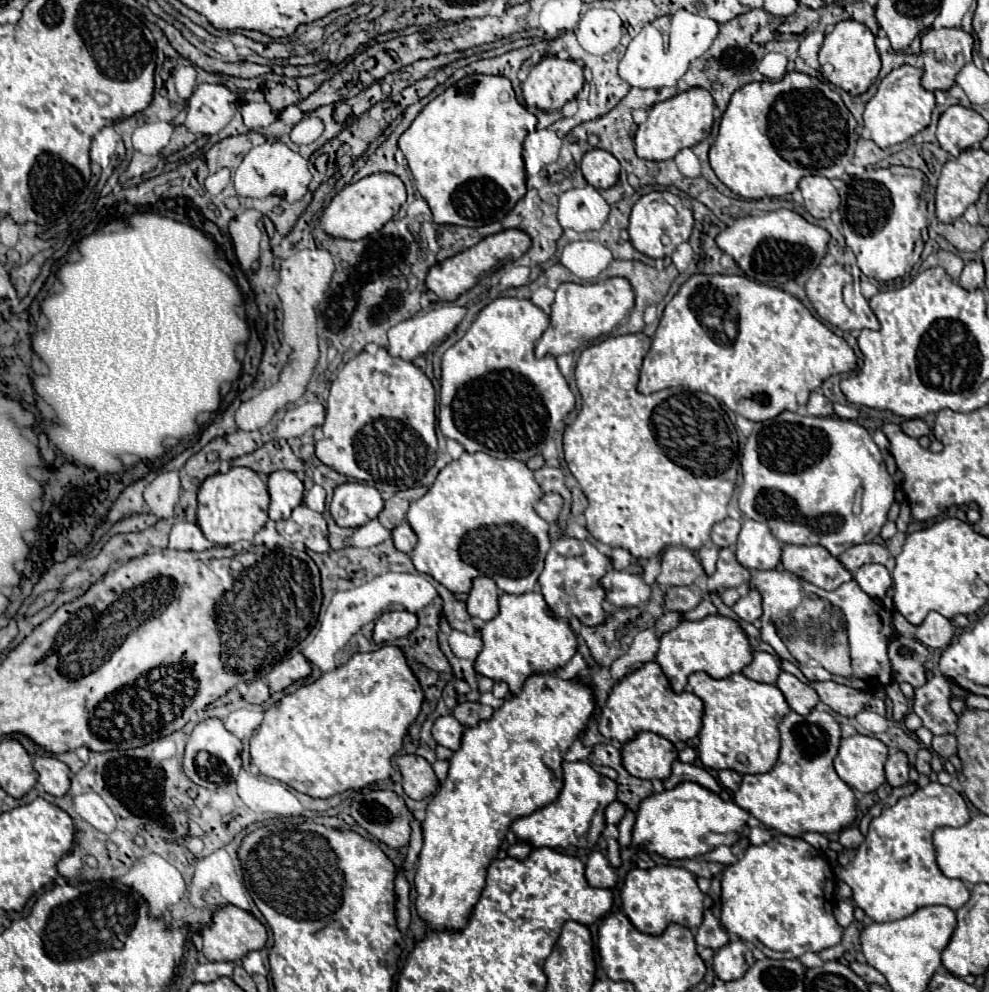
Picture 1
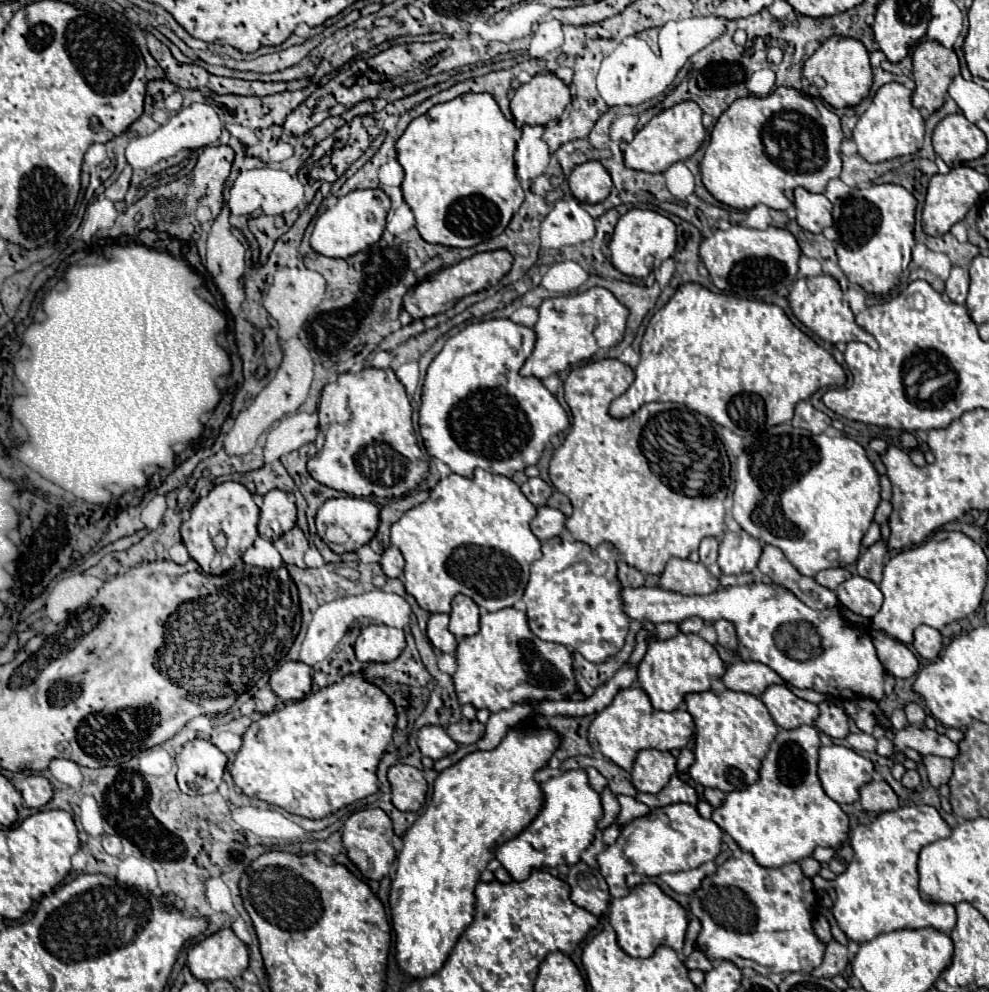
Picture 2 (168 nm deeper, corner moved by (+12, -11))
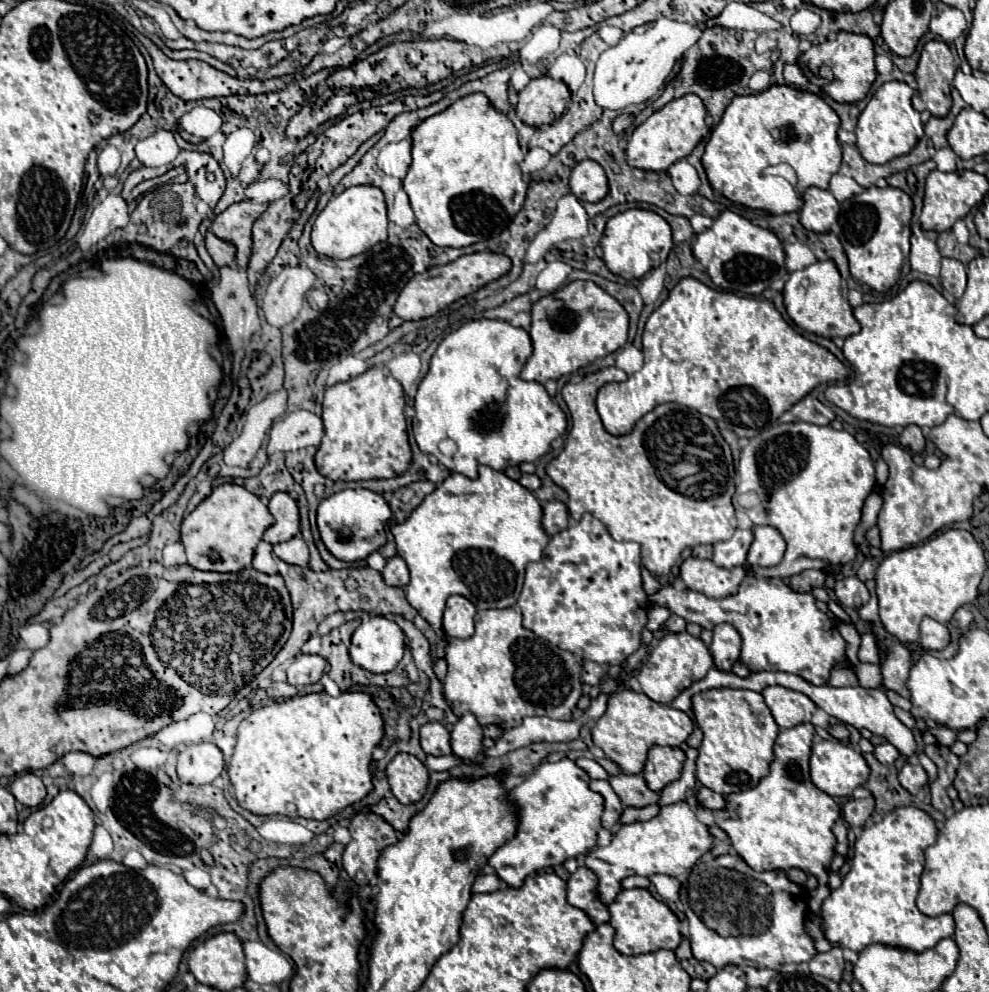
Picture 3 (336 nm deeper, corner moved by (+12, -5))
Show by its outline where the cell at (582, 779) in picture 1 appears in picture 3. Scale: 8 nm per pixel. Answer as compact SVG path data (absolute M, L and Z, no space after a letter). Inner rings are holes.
M559 760L559 762L543 762L535 768L531 776L525 776L525 780L515 786L509 794L509 800L517 806L517 834L509 844L503 844L491 858L489 866L497 872L497 876L507 882L511 888L519 888L523 880L549 866L559 866L567 858L575 858L579 854L585 854L597 846L597 830L601 828L601 812L603 812L603 798L589 788L589 776L573 762L573 760Z

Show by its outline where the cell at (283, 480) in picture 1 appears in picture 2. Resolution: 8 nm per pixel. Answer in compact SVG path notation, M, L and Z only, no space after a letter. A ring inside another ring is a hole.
M269 490L263 496L261 518L259 518L259 536L267 540L279 538L283 532L295 526L295 504L289 500L283 490Z

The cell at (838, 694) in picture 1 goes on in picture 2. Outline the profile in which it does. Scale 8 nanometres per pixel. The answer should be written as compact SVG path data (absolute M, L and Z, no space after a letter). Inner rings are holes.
M823 700L819 706L819 718L817 728L833 738L845 738L849 734L849 716L841 704L835 704L831 700Z

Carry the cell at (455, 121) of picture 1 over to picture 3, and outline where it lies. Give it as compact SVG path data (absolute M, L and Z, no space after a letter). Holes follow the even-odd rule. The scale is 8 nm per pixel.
M471 94L451 104L445 112L421 122L411 136L413 162L403 178L403 188L415 212L417 226L433 244L441 248L463 248L495 238L509 228L511 220L525 202L527 184L521 180L519 165L524 155L518 142L518 132L505 114L491 108L483 94Z

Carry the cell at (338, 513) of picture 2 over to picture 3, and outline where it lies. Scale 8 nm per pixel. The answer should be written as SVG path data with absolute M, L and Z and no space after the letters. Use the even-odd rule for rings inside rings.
M363 488L341 490L329 498L323 498L317 508L317 526L321 540L327 550L343 562L365 560L369 554L377 552L385 544L385 528L391 518L391 508L385 498L373 490Z

